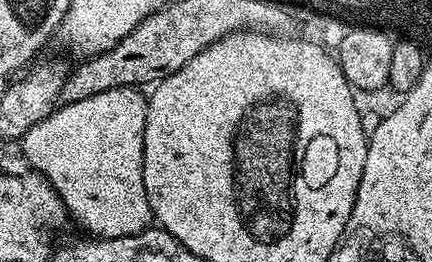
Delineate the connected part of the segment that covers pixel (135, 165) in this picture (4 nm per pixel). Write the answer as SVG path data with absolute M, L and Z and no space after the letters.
M112 87L107 93L87 97L87 101L58 106L19 140L26 161L33 166L30 168L48 179L65 202L66 212L89 230L86 232L103 239L138 235L153 219L147 189L143 189L143 129L147 121L147 99L141 93L135 87Z

